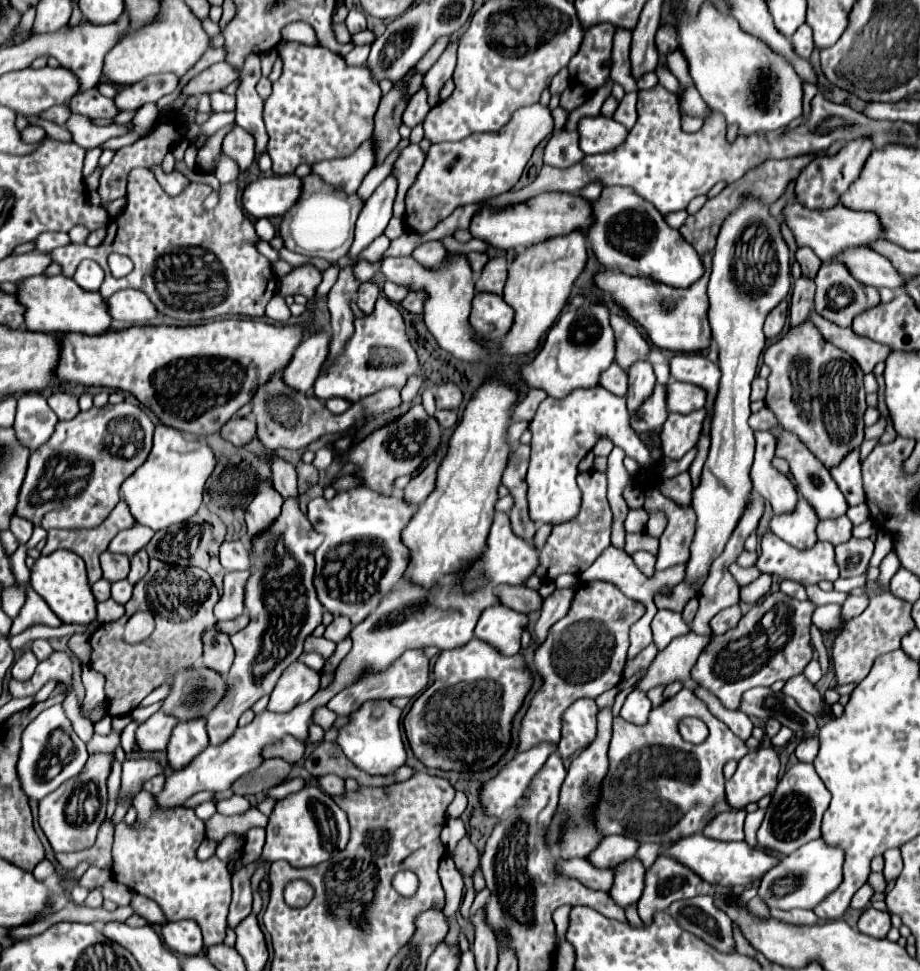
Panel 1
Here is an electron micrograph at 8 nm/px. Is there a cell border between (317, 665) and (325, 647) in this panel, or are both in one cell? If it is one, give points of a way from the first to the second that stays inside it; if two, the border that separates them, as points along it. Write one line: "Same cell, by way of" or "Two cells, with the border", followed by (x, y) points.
Two cells, with the border (304, 651), (315, 651), (321, 654), (321, 656), (327, 658)

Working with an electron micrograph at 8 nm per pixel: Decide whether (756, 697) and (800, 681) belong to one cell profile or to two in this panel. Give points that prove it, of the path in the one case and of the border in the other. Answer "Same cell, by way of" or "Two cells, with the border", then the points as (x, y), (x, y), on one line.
Two cells, with the border (782, 691), (786, 695), (791, 696), (791, 698), (794, 698), (807, 712), (814, 714), (816, 717), (819, 717), (820, 719)

